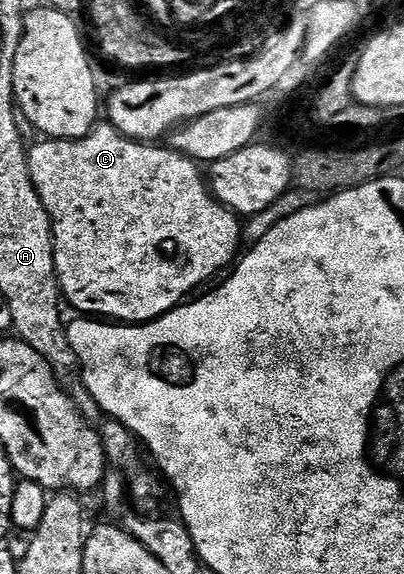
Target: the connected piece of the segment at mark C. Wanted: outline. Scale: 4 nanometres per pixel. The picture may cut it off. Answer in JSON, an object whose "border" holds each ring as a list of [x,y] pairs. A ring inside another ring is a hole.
{"border":[[[109,122],[99,123],[87,136],[79,140],[46,138],[41,142],[43,144],[36,145],[34,149],[31,147],[28,152],[31,180],[50,216],[53,228],[55,274],[61,295],[67,305],[70,303],[72,307],[82,311],[79,313],[90,318],[105,318],[110,322],[144,324],[147,320],[156,320],[164,313],[178,307],[191,295],[189,292],[193,288],[200,287],[205,280],[212,279],[217,272],[225,273],[235,263],[239,255],[239,217],[220,201],[215,200],[207,177],[203,170],[201,172],[198,169],[201,167],[191,157],[185,156],[182,152],[175,152],[170,146],[158,148],[162,146],[132,140],[119,133]]]}

